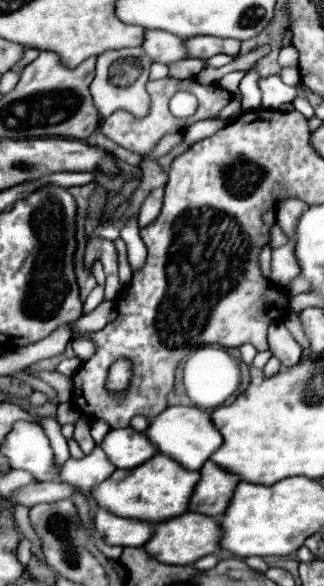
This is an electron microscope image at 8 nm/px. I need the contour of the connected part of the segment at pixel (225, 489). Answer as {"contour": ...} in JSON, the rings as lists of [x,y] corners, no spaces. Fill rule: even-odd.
{"contour":[[[207,462],[201,468],[201,480],[195,486],[193,498],[191,498],[191,508],[193,512],[221,518],[233,498],[235,486],[241,482],[241,478],[233,472],[223,470],[215,462]]]}

